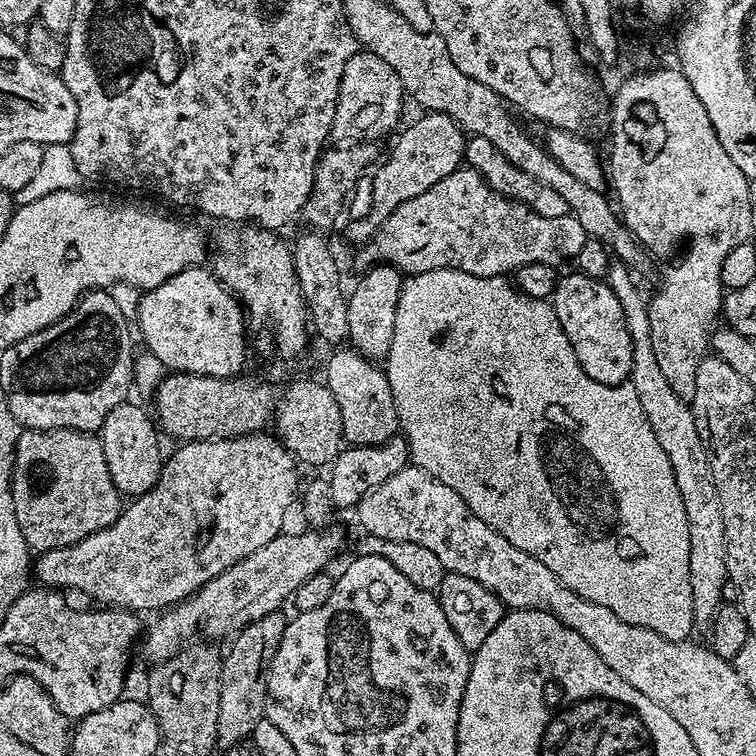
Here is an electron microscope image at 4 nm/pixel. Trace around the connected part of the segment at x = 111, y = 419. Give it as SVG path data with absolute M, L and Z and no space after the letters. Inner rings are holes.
M132 403L114 406L114 410L106 414L106 422L102 422L98 433L106 454L106 466L110 466L110 478L124 498L135 498L150 491L158 482L165 461L165 457L160 456L160 440L156 437L158 428L149 409L147 412Z

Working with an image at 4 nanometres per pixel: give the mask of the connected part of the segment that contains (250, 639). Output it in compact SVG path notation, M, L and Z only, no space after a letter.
M283 611L271 612L254 622L250 622L242 631L231 637L232 649L223 653L222 659L222 698L218 698L218 734L216 735L216 747L223 750L243 745L251 737L254 726L265 719L264 699L266 698L266 682L264 677L268 674L268 667L282 642L282 634L286 623Z

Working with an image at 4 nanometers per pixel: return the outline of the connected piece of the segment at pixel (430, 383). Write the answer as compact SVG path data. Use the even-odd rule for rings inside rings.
M457 268L426 270L425 272L419 272L417 276L408 276L404 280L404 285L398 298L396 317L394 318L394 336L390 342L390 350L386 357L386 375L390 382L390 390L394 394L394 406L398 410L400 432L404 439L408 441L408 455L415 467L422 469L423 472L430 474L434 478L438 478L438 482L450 486L450 490L458 493L462 498L462 502L466 502L466 506L470 506L473 514L478 518L482 518L482 522L486 522L486 526L490 526L495 532L502 534L502 538L506 538L506 542L518 546L518 550L526 550L526 554L538 558L538 562L542 562L542 566L550 566L552 573L567 588L574 590L574 594L578 594L590 602L598 602L598 606L606 606L606 610L612 610L618 618L622 618L622 622L630 622L634 626L642 626L646 630L654 630L654 634L662 634L662 638L667 640L683 640L689 635L687 632L694 628L694 621L692 618L692 595L689 592L688 582L688 527L686 526L682 498L678 494L670 462L662 448L658 446L658 440L654 438L654 432L650 430L650 426L646 422L646 418L640 409L640 404L637 403L633 392L624 386L594 382L594 378L590 378L582 370L582 366L576 361L576 355L566 338L566 334L560 329L560 323L554 314L551 303L547 299L536 299L528 296L514 286L511 279L504 276L475 276L474 274L466 274Z

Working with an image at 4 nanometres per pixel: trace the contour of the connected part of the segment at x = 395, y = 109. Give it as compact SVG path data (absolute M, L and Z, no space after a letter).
M358 50L342 70L331 137L338 142L376 142L400 120L406 93L398 74L378 54Z

